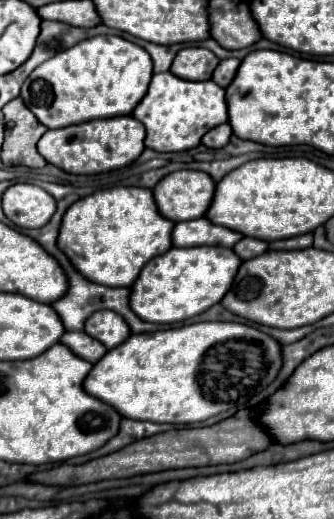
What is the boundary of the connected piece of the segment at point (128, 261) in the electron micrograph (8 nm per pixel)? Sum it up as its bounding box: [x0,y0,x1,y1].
[57,186,173,288]

